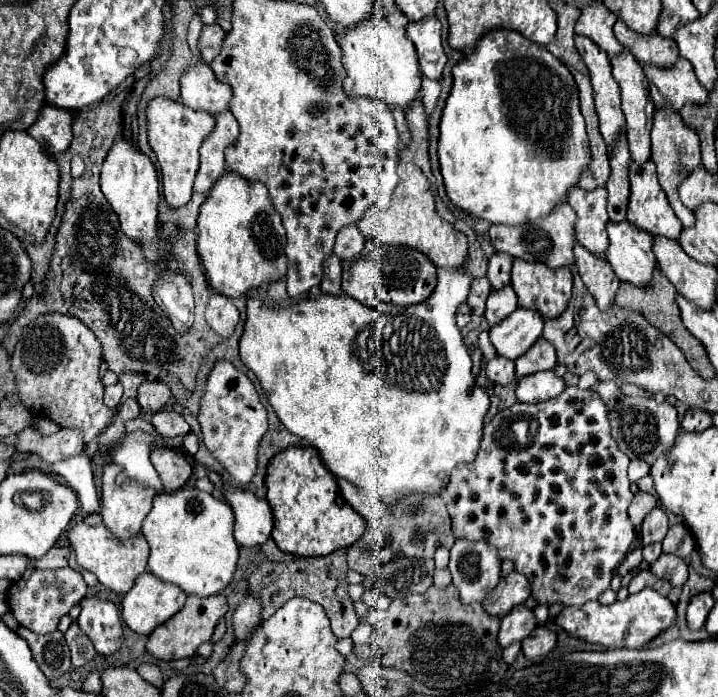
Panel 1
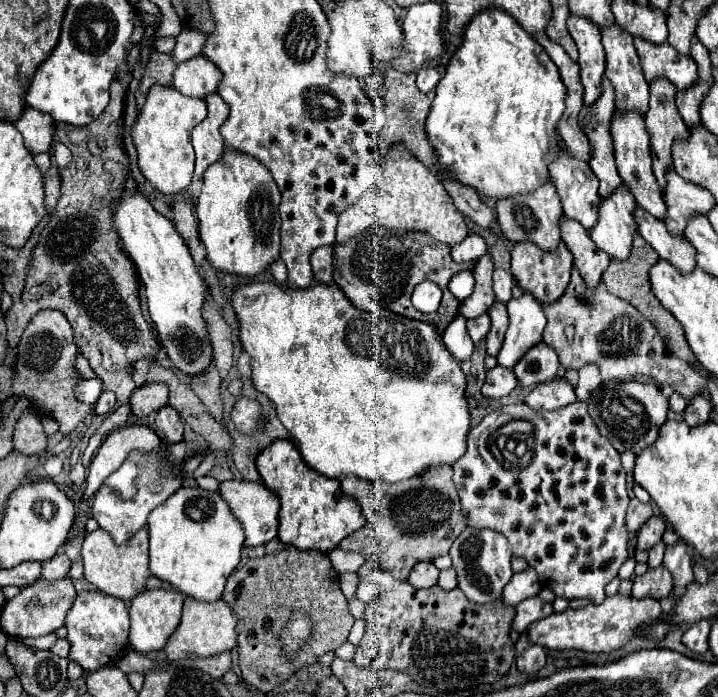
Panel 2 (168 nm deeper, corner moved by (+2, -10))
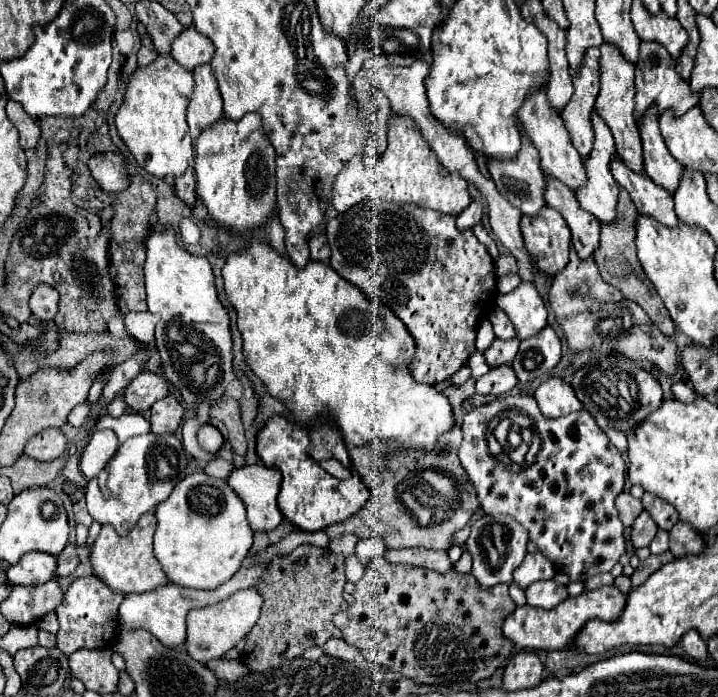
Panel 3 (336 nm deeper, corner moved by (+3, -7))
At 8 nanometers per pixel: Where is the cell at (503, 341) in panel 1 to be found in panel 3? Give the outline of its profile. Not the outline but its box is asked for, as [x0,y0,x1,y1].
[496,281,548,341]

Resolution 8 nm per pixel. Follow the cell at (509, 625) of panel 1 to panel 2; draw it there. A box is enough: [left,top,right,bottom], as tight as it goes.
[513,596,553,634]

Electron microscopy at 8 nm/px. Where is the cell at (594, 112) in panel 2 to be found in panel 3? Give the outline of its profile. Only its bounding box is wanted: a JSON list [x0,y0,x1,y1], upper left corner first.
[562,49,600,159]

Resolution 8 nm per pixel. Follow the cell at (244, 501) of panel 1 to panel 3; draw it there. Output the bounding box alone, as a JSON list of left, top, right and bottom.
[228,463,282,531]

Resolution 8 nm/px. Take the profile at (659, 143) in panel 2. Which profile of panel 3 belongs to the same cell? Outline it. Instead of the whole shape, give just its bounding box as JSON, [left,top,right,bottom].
[634,45,698,125]

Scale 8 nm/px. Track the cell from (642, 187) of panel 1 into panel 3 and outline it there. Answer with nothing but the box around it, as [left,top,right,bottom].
[596,45,644,173]

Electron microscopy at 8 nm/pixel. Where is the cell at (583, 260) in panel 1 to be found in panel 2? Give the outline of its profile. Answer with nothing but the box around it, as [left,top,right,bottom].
[561,216,609,288]

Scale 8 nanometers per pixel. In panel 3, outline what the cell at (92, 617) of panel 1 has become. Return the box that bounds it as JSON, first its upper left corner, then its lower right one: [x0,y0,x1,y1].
[56,577,124,655]

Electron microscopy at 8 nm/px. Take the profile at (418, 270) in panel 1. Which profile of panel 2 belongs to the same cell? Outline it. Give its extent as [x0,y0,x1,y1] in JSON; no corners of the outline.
[333,224,475,334]

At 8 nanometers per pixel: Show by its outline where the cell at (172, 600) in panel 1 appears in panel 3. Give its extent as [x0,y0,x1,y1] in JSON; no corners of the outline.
[120,563,266,647]

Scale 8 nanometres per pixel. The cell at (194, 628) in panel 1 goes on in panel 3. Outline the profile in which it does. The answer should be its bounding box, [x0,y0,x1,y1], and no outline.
[186,589,260,663]

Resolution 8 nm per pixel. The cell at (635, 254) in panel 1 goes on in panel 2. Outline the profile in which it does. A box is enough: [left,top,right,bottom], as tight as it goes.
[589,184,637,260]

